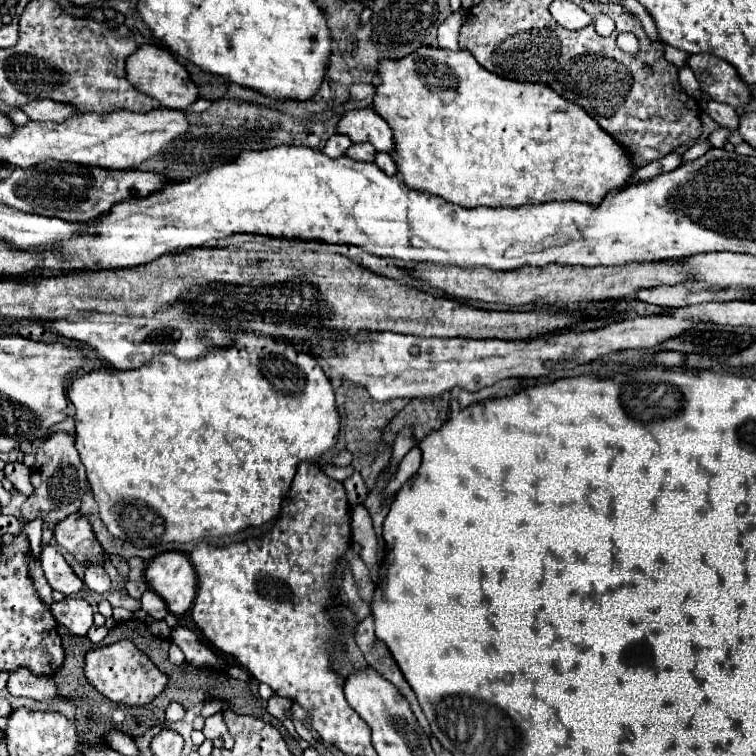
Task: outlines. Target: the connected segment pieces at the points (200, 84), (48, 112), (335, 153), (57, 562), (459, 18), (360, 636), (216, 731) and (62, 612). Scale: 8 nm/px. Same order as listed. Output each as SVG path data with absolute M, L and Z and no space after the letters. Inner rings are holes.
M183 61L183 65L185 65L185 69L189 71L193 83L197 85L201 97L205 97L205 99L221 99L221 97L225 95L227 85L229 85L229 81L227 81L225 77L211 75L211 73L195 67L195 65L189 63L189 61Z
M31 101L31 105L19 107L33 121L65 121L69 117L79 115L73 105L59 105L59 101Z
M335 133L333 137L329 137L323 153L325 153L327 157L333 157L333 159L335 159L335 157L341 157L349 147L351 147L351 139L349 139L347 135Z
M47 545L43 549L41 565L43 565L49 585L55 591L61 591L63 595L73 595L83 587L83 581L73 573L73 569L63 559L63 555L57 549L53 549L51 545Z
M457 11L457 13L451 13L441 25L439 25L439 31L437 31L437 41L439 41L439 47L443 49L459 49L459 29L463 25L463 13Z
M367 615L367 617L359 623L357 633L355 633L355 641L357 641L361 653L365 655L367 663L369 663L381 677L385 677L387 681L391 681L391 683L403 693L403 697L411 703L411 709L413 709L413 713L417 715L417 719L423 721L423 711L421 711L421 707L419 707L419 703L417 703L417 697L415 697L415 693L413 693L413 689L411 689L409 683L405 681L405 677L403 677L401 669L397 667L395 659L391 657L387 645L383 645L383 641L379 641L379 639L375 637L375 633L373 633L373 615Z
M215 713L215 715L211 715L211 717L207 717L207 719L205 719L203 733L207 735L207 739L223 737L223 741L225 741L225 747L227 747L227 749L231 749L231 745L233 745L233 739L229 737L229 733L227 733L227 729L225 729L225 723L223 723L221 713Z
M65 597L51 605L55 621L67 627L73 635L85 635L93 627L93 609L81 597Z

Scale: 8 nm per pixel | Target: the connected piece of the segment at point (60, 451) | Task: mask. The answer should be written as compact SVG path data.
M53 433L47 441L43 441L43 445L37 449L37 461L31 467L31 485L35 491L21 507L21 513L27 521L43 519L47 525L57 525L67 515L79 511L81 497L87 493L89 483L85 477L85 467L75 449L73 435Z

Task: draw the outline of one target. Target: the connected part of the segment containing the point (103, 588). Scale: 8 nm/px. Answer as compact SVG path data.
M87 565L87 571L85 571L85 585L87 589L95 591L95 593L107 593L111 591L111 579L107 575L107 571L103 569L103 565Z

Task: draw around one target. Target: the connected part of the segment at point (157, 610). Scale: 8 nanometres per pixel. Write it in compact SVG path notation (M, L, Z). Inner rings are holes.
M151 589L143 593L141 603L143 603L143 609L147 611L147 615L151 615L151 617L155 617L155 619L165 619L165 615L169 613L165 601L163 601L155 591L151 591Z

